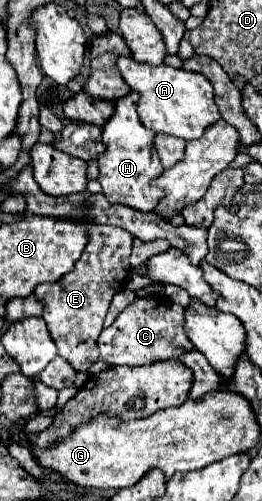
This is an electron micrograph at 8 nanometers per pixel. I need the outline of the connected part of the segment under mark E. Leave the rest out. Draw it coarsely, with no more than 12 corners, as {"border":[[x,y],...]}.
{"border":[[89,224],[73,272],[39,284],[43,320],[75,372],[125,288],[133,236]]}

